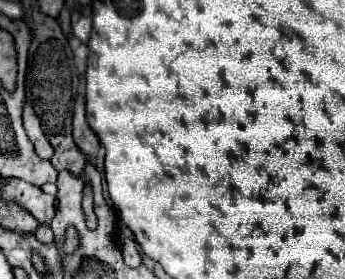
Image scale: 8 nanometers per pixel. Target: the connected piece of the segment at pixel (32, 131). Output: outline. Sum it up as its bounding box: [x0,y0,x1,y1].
[23,107,53,159]

